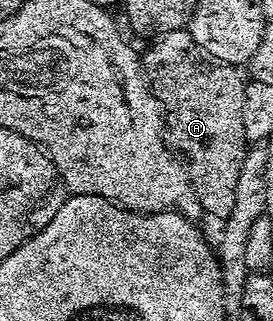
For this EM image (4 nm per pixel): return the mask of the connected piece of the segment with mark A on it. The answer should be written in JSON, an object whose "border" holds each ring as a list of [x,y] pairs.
{"border":[[[187,27],[155,37],[149,44],[152,45],[142,52],[142,67],[162,109],[166,143],[186,165],[201,209],[222,222],[234,210],[238,174],[250,147],[242,127],[245,77],[240,77],[233,65],[205,54]]]}

